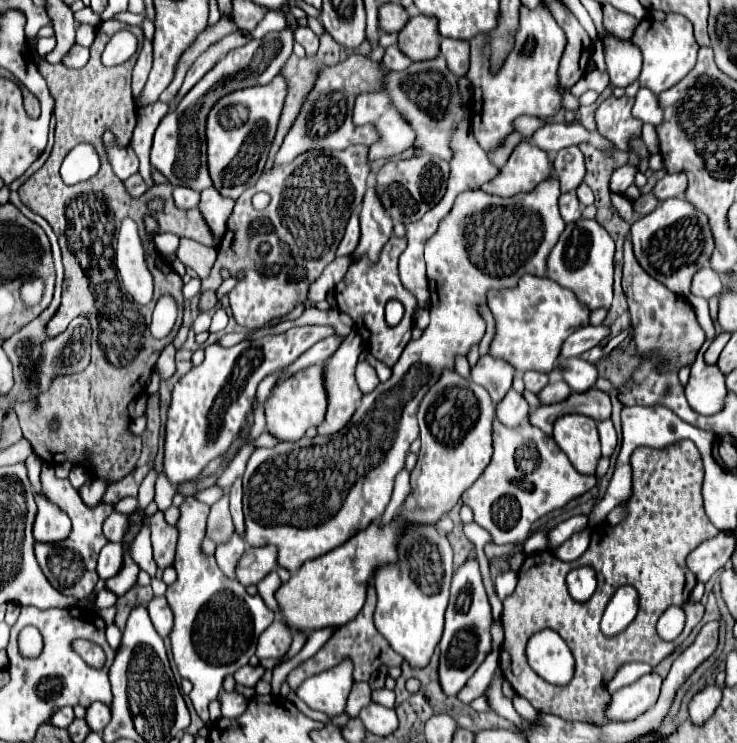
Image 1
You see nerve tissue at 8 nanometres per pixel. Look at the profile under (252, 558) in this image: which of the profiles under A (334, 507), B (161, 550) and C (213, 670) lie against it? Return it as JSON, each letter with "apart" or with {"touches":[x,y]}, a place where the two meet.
{"A":{"touches":[267,545]},"B":"apart","C":{"touches":[240,583]}}

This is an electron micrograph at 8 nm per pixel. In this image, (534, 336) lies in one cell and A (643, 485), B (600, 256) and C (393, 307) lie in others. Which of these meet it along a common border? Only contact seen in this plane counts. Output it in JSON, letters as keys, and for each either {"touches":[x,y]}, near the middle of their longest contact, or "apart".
{"A":"apart","B":{"touches":[569,290]},"C":"apart"}

